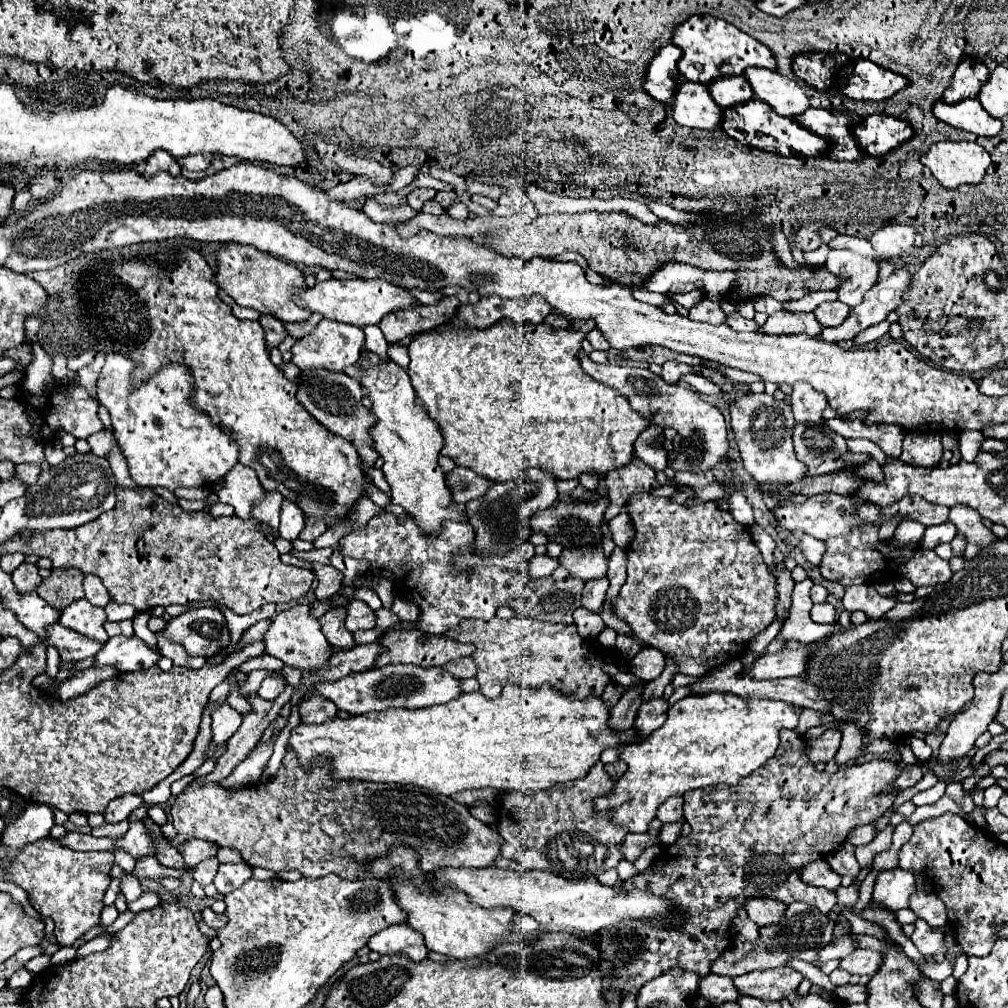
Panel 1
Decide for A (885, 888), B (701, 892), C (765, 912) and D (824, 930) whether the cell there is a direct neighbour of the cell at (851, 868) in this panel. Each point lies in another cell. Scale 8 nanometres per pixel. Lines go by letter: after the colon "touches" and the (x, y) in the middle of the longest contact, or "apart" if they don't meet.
A: apart
B: touches (834, 849)
C: apart
D: apart

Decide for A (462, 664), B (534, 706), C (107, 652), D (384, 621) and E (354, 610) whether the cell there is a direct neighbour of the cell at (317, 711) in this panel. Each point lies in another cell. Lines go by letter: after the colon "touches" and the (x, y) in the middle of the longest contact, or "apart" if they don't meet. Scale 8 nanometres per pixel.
A: apart
B: touches (319, 723)
C: apart
D: apart
E: apart

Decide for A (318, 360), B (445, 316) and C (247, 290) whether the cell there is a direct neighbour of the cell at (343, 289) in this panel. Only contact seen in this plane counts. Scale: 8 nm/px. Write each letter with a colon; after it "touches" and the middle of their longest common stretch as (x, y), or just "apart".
A: touches (343, 322)
B: touches (396, 310)
C: touches (296, 303)

